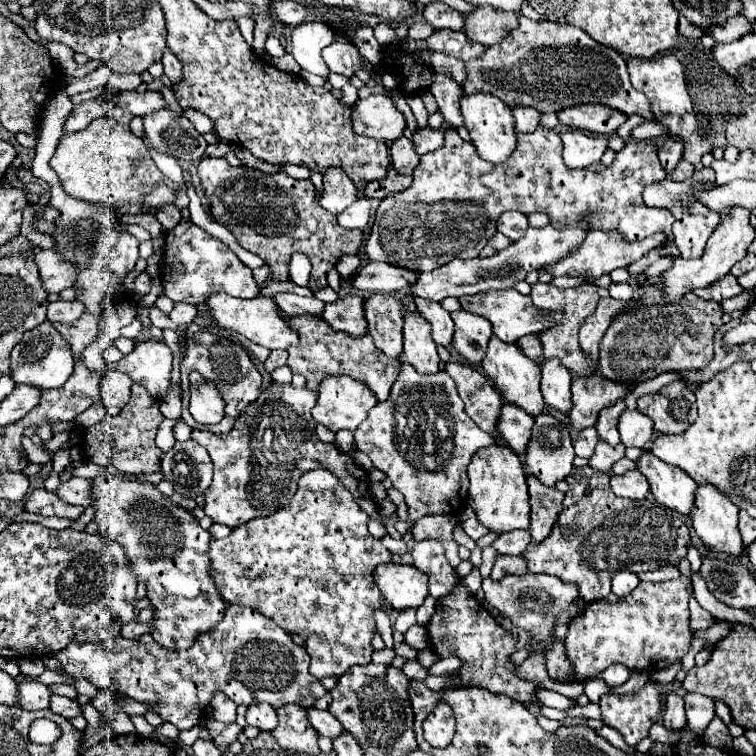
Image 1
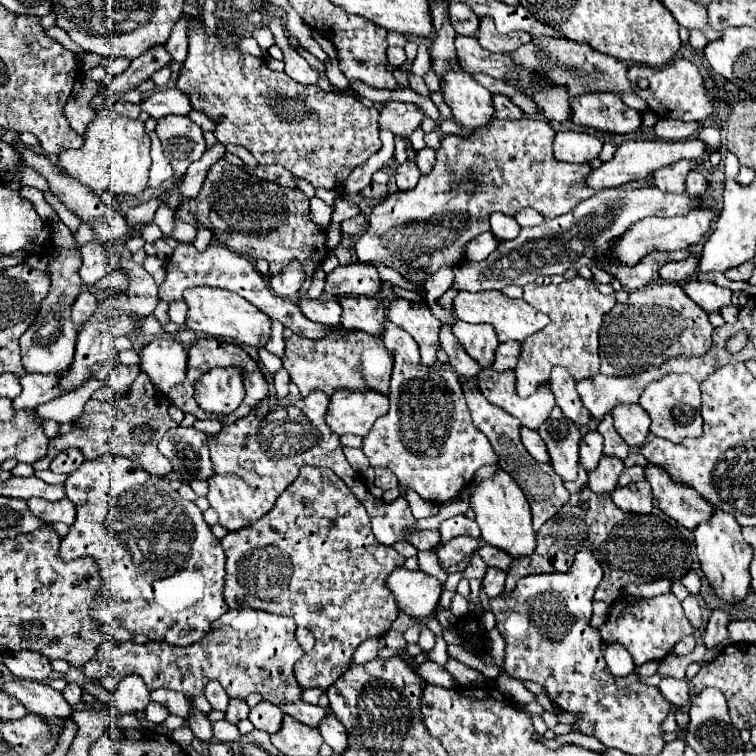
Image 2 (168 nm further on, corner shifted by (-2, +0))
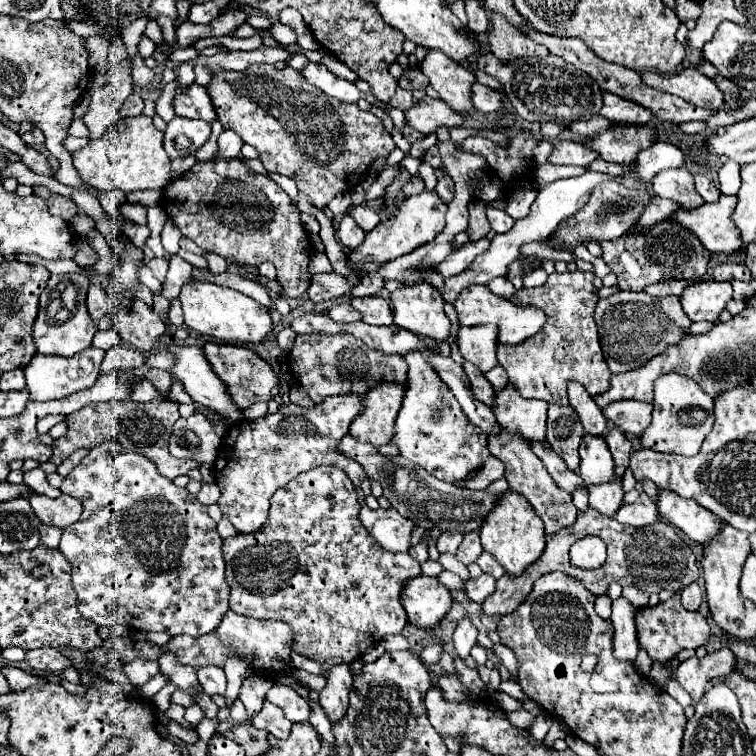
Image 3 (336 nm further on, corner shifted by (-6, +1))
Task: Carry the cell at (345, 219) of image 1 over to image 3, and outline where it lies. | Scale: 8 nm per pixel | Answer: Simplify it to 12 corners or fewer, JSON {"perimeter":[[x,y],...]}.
{"perimeter":[[344,216],[338,238],[346,248],[362,244],[362,228]]}

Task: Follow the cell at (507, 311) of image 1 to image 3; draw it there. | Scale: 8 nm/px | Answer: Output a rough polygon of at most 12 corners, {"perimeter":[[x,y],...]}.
{"perimeter":[[470,286],[454,302],[460,324],[498,326],[516,346],[546,324],[540,308],[512,304],[488,286]]}

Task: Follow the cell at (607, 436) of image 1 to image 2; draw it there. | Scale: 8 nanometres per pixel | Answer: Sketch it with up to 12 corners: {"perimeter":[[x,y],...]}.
{"perimeter":[[608,413],[598,425],[604,455],[626,459],[630,447],[616,433]]}

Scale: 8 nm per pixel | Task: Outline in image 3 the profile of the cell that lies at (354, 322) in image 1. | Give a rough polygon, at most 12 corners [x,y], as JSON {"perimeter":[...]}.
{"perimeter":[[382,296],[352,298],[362,322],[392,324],[392,310]]}

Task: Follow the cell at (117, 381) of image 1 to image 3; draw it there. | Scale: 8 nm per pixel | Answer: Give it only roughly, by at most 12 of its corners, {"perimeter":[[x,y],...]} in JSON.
{"perimeter":[[126,344],[106,352],[100,374],[144,364],[144,354]]}

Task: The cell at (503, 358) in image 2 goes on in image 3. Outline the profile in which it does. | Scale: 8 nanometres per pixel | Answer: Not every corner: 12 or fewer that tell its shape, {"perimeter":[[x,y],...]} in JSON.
{"perimeter":[[500,364],[486,372],[486,378],[500,392],[508,376]]}

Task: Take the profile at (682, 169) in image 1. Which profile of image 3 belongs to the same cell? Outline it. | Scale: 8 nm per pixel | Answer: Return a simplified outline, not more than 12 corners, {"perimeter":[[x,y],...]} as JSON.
{"perimeter":[[696,172],[696,190],[706,202],[716,202],[720,190],[704,172]]}

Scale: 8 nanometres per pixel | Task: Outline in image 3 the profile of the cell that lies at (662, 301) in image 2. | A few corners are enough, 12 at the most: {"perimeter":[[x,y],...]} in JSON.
{"perimeter":[[680,296],[596,304],[612,374],[644,366],[692,326]]}

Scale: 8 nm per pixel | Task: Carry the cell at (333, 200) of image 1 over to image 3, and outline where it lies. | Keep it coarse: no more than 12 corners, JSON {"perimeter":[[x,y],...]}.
{"perimeter":[[350,206],[350,214],[366,232],[380,222],[372,206]]}

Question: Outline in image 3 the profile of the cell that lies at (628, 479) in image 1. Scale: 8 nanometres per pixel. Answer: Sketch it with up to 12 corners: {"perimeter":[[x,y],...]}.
{"perimeter":[[646,492],[622,504],[614,518],[642,528],[658,518],[658,508]]}

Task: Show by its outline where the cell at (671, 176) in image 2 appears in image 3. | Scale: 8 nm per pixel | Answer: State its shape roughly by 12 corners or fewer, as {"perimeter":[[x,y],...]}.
{"perimeter":[[688,166],[660,172],[652,188],[686,210],[704,204]]}

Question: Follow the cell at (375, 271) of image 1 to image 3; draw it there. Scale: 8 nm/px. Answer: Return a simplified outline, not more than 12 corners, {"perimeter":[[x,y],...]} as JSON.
{"perimeter":[[312,276],[312,302],[340,298],[354,288],[352,276]]}

